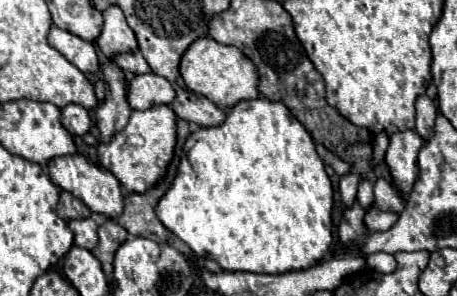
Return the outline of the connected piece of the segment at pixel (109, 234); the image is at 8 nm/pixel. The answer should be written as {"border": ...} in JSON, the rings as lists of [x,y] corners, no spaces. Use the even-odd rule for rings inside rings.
{"border":[[[107,219],[103,225],[99,225],[99,243],[91,253],[101,261],[101,267],[109,279],[113,277],[115,251],[127,237],[129,233],[121,225],[117,225],[113,219]]]}

